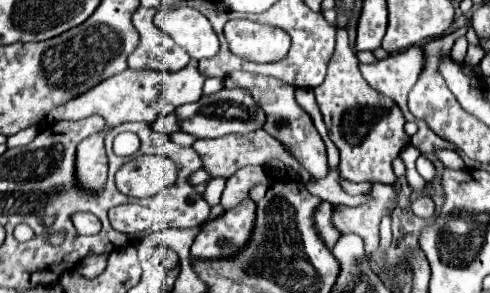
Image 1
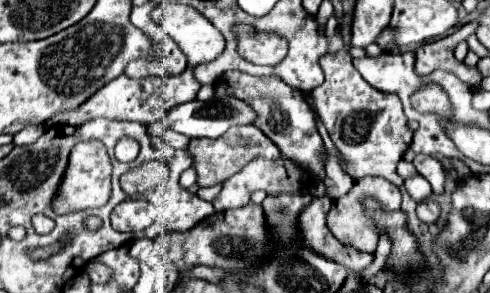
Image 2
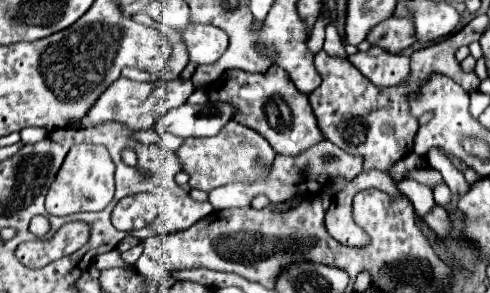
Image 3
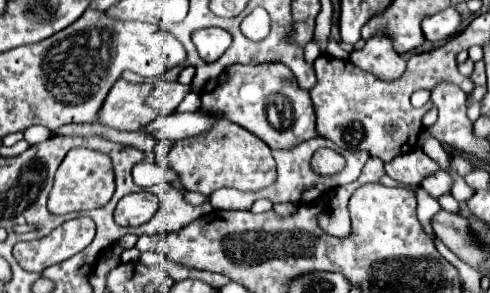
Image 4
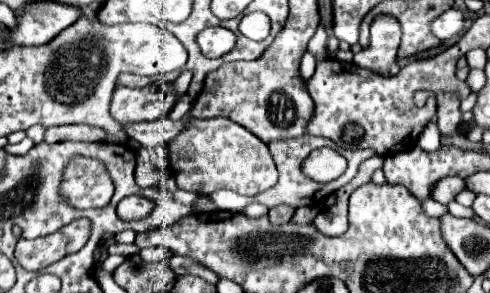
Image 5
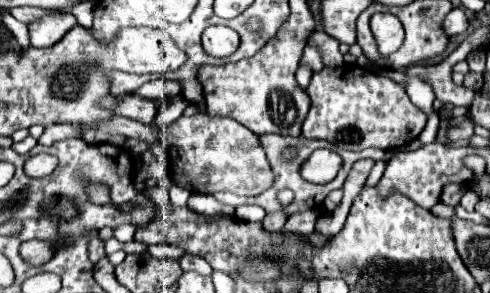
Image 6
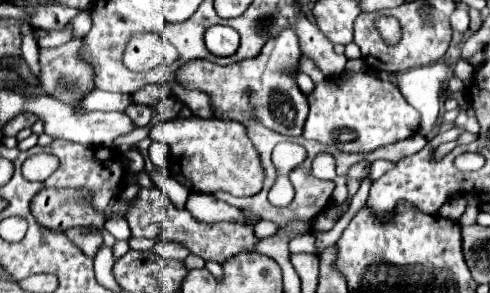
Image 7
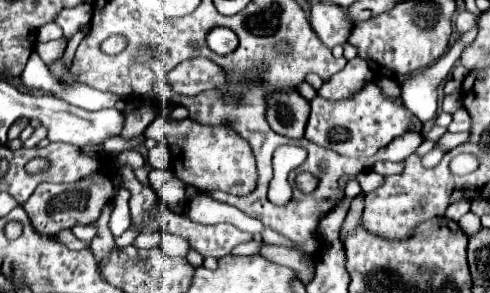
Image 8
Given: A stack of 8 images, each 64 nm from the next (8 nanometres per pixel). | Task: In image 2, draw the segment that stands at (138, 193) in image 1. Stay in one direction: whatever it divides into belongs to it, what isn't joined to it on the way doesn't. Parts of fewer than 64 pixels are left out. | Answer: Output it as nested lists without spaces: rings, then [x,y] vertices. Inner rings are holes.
[[[146,162],[134,170],[130,170],[128,174],[122,176],[122,190],[128,192],[130,196],[134,194],[144,194],[148,188],[158,186],[160,182],[164,182],[168,178],[168,168],[164,168],[164,164],[160,162]]]

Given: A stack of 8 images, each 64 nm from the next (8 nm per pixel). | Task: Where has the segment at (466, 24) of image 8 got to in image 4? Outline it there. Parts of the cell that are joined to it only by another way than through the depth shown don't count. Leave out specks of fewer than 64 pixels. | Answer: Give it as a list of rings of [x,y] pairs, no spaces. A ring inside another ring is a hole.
[[[446,8],[422,22],[422,30],[426,40],[438,42],[438,40],[448,40],[452,38],[462,24],[460,14],[454,8]]]

